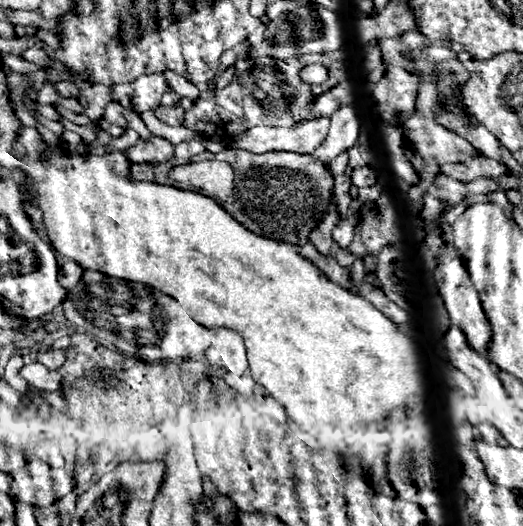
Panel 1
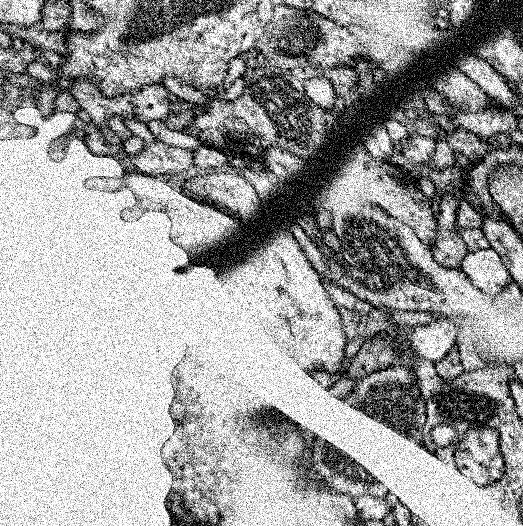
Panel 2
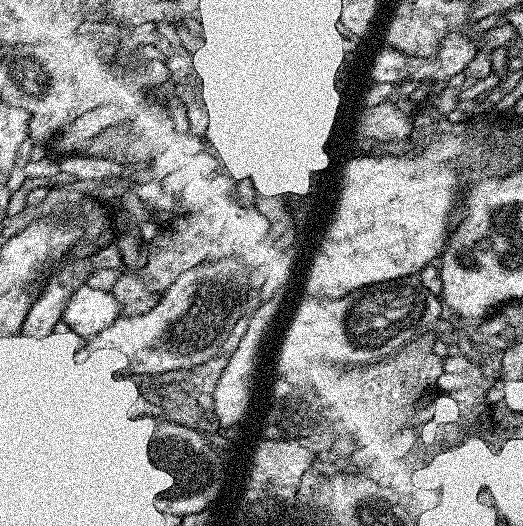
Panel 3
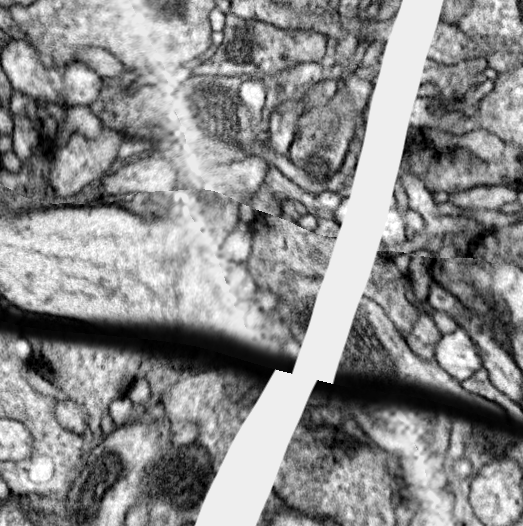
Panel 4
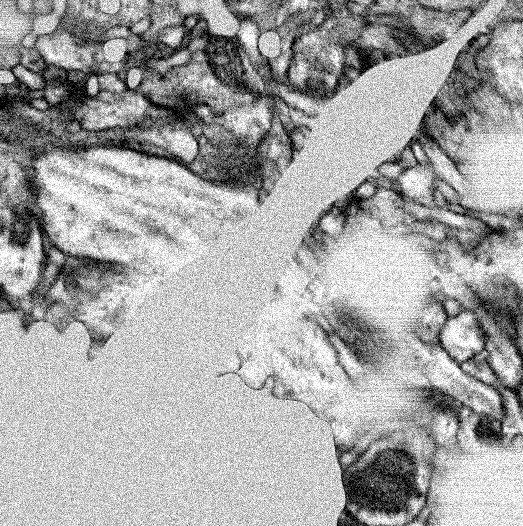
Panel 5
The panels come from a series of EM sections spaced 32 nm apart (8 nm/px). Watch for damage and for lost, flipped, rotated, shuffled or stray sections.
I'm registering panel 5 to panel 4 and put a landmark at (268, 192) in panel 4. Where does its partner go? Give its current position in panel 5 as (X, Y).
(279, 126)

